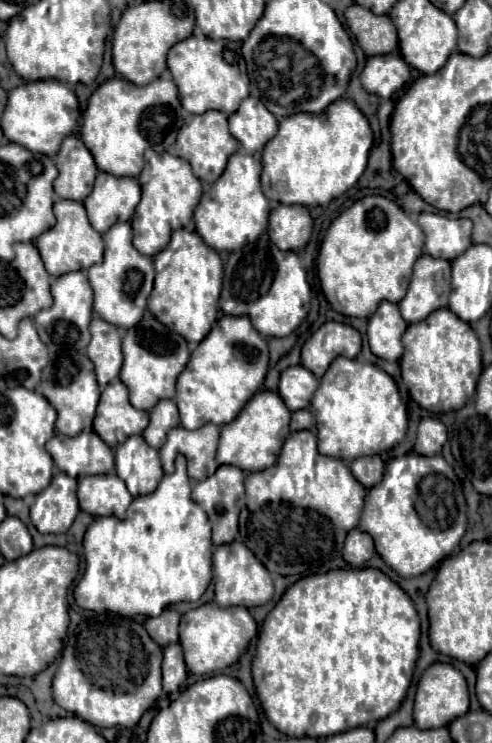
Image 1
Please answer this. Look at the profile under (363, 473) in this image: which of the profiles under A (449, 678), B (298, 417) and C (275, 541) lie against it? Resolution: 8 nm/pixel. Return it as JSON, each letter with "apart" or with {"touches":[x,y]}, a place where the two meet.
{"A":"apart","B":"apart","C":{"touches":[356,477]}}

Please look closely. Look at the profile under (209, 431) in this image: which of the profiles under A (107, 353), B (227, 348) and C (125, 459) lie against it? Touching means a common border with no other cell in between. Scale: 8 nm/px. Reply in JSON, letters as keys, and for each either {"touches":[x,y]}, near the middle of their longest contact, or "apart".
{"A":"apart","B":{"touches":[200,427]},"C":{"touches":[160,462]}}

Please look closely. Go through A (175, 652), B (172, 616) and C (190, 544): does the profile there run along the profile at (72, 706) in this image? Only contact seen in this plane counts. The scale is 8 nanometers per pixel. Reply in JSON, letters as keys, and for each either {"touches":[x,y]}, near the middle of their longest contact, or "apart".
{"A":{"touches":[161,671]},"B":{"touches":[151,636]},"C":{"touches":[114,613]}}

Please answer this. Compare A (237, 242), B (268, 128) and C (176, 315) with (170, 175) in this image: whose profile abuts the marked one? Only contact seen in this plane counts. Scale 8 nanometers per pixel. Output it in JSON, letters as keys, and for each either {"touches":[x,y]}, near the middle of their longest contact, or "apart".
{"A":{"touches":[196,205]},"B":"apart","C":{"touches":[169,239]}}

